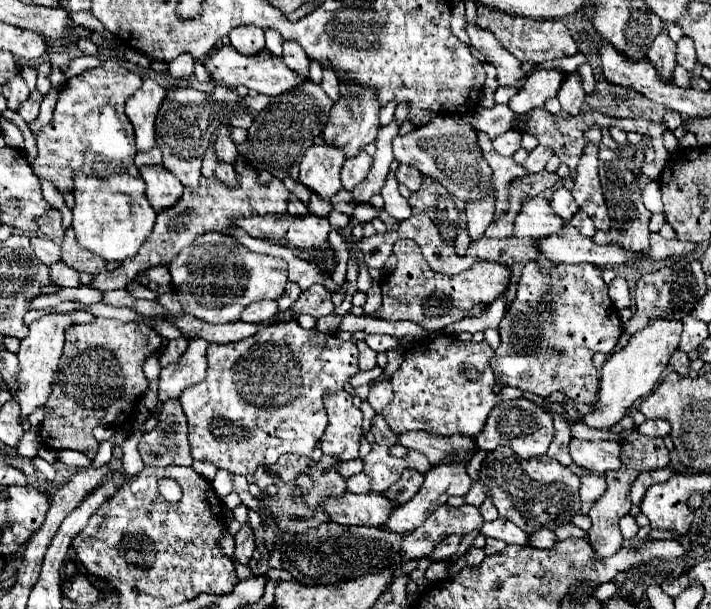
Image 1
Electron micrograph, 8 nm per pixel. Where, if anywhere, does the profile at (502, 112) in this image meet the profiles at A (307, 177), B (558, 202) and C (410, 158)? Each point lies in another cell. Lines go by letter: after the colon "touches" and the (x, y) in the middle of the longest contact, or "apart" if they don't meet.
A: apart
B: apart
C: touches (471, 125)

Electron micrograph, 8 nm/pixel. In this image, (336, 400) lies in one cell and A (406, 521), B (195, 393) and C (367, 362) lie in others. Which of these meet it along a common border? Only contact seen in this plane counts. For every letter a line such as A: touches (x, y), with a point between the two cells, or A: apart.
A: apart
B: touches (326, 411)
C: apart

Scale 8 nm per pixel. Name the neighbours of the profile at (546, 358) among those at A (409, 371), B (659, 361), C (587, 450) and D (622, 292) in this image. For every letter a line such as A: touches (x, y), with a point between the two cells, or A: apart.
A: touches (494, 378)
B: touches (598, 386)
C: apart
D: touches (610, 300)

